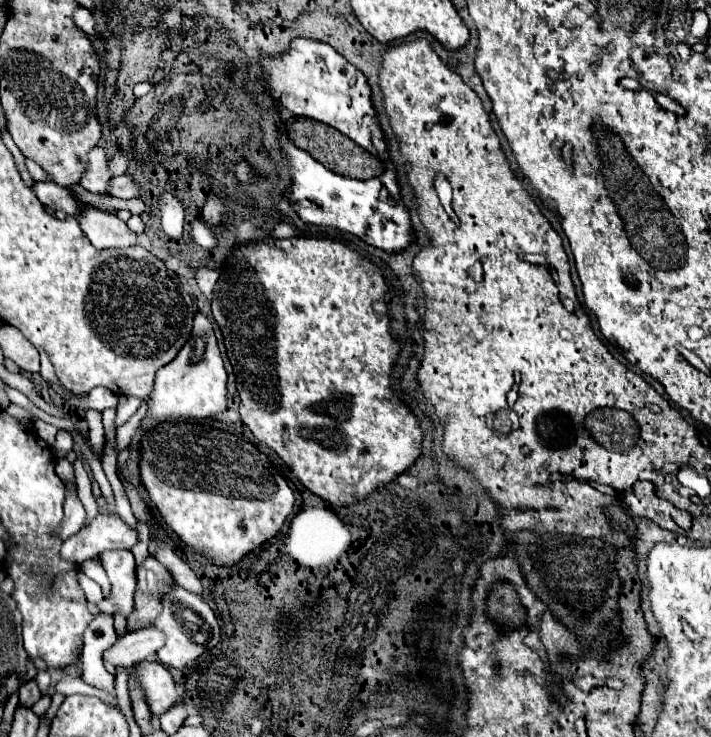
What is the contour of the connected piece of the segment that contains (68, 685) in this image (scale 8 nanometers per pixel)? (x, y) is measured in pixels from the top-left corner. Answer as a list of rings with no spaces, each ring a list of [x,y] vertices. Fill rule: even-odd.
[[[65,676],[63,680],[59,680],[59,682],[57,682],[57,692],[65,694],[65,696],[71,696],[71,694],[96,696],[108,704],[113,704],[114,706],[117,705],[116,699],[110,697],[107,692],[97,690],[97,688],[93,688],[93,686],[87,686],[81,678],[71,678],[71,676]]]

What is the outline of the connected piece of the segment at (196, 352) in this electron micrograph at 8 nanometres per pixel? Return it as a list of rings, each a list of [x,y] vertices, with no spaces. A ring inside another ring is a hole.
[[[197,314],[193,322],[193,334],[189,342],[181,348],[181,354],[169,366],[157,370],[155,390],[149,396],[149,416],[159,420],[187,420],[187,418],[207,418],[223,412],[227,408],[227,372],[223,368],[221,352],[213,326],[205,314]]]

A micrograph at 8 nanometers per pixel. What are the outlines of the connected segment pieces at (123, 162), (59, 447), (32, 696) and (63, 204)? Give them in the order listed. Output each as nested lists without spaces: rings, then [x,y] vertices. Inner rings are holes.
[[[117,152],[117,154],[113,156],[113,160],[109,162],[109,166],[111,166],[111,172],[113,172],[113,176],[125,174],[125,172],[127,172],[127,156],[125,156],[123,152]]]
[[[59,430],[57,432],[57,440],[55,440],[55,454],[57,456],[63,456],[65,452],[71,452],[73,450],[73,438],[71,438],[71,434],[69,432],[65,432],[65,430]]]
[[[35,680],[25,682],[25,684],[21,686],[21,690],[19,690],[19,700],[21,700],[23,704],[27,704],[27,706],[33,706],[33,704],[39,700],[39,696],[41,696],[41,692],[39,692],[39,686],[37,686]]]
[[[37,182],[33,190],[43,206],[63,210],[67,216],[77,216],[77,206],[83,206],[83,202],[69,188],[61,188],[53,182]]]

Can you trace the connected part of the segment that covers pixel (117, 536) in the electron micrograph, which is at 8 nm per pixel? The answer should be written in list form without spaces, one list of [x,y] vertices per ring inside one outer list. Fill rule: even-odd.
[[[99,514],[89,526],[83,526],[75,536],[63,542],[61,558],[73,564],[83,564],[85,560],[111,548],[131,550],[137,540],[137,528],[131,528],[119,516]]]

